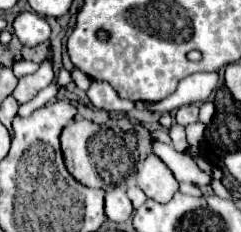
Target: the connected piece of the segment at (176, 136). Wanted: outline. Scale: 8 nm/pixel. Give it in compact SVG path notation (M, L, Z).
M173 123L171 129L169 129L169 135L171 135L171 145L173 145L173 149L179 151L179 153L187 153L189 143L187 143L187 139L185 139L183 127L177 125L177 123Z

